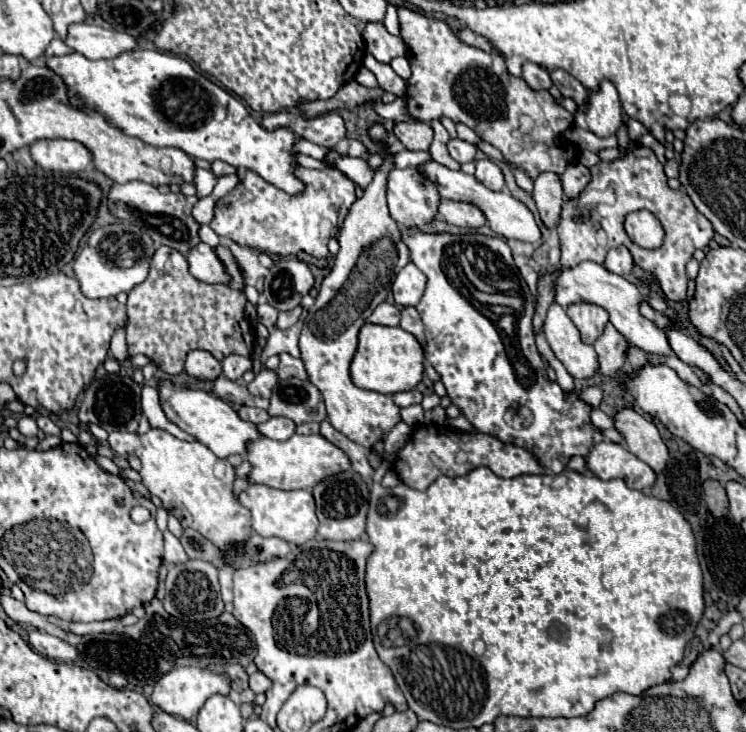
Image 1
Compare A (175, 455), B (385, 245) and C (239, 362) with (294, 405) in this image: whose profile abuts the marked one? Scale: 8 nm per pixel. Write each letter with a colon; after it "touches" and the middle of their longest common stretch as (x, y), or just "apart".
A: apart
B: touches (321, 394)
C: apart

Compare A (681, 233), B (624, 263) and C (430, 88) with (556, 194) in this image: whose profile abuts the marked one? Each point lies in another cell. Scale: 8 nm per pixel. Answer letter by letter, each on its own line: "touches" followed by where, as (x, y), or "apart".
A: touches (560, 214)
B: apart
C: touches (547, 171)

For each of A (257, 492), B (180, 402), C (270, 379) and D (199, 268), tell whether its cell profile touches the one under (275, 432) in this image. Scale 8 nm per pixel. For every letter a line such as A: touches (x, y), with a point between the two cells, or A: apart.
A: apart
B: touches (257, 430)
C: apart
D: apart

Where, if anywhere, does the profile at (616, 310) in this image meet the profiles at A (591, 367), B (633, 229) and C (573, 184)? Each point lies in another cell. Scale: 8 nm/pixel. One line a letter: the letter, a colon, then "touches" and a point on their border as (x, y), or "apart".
A: touches (560, 304)
B: apart
C: apart

